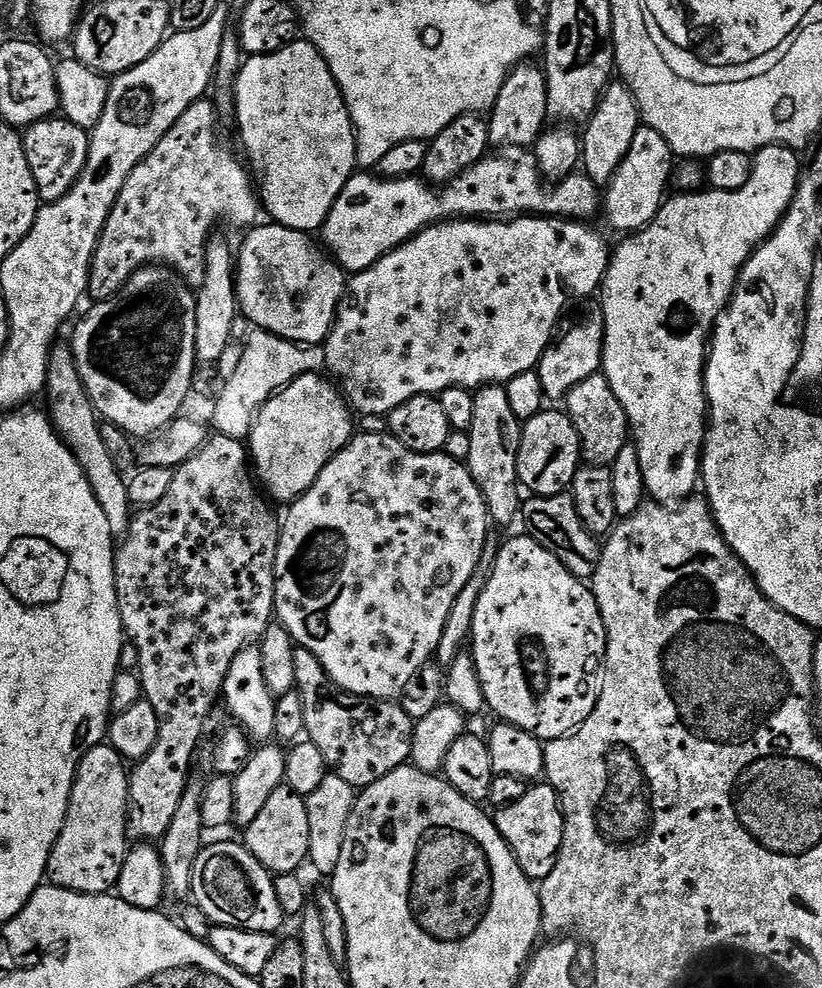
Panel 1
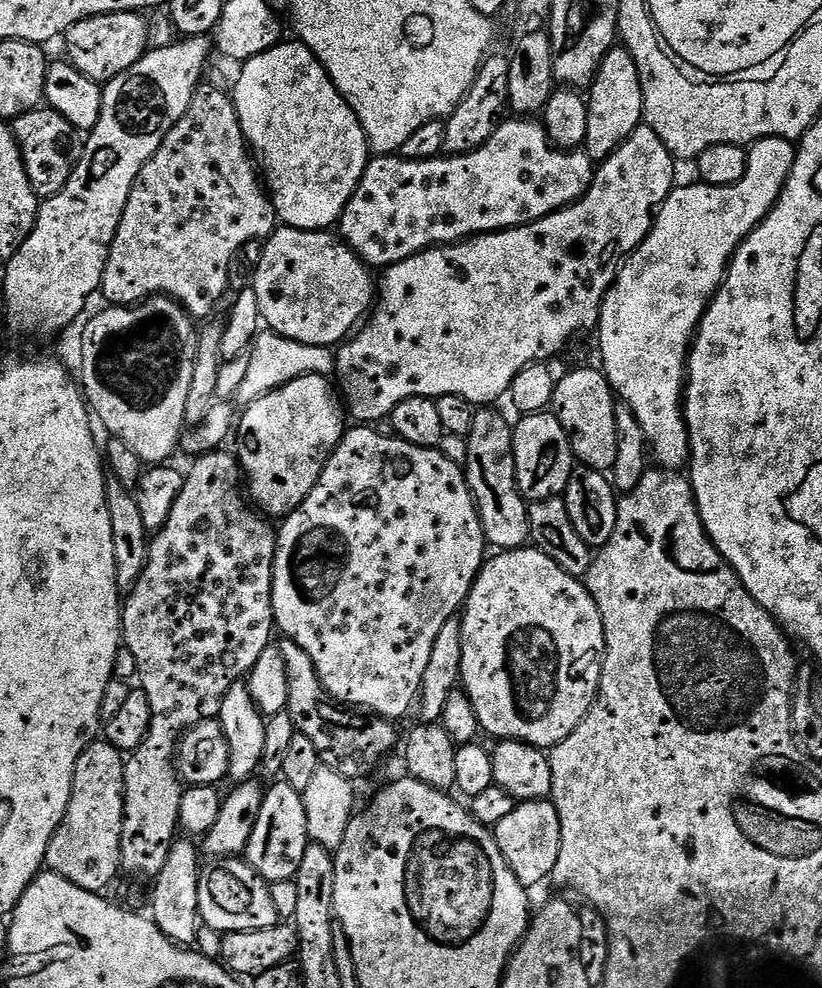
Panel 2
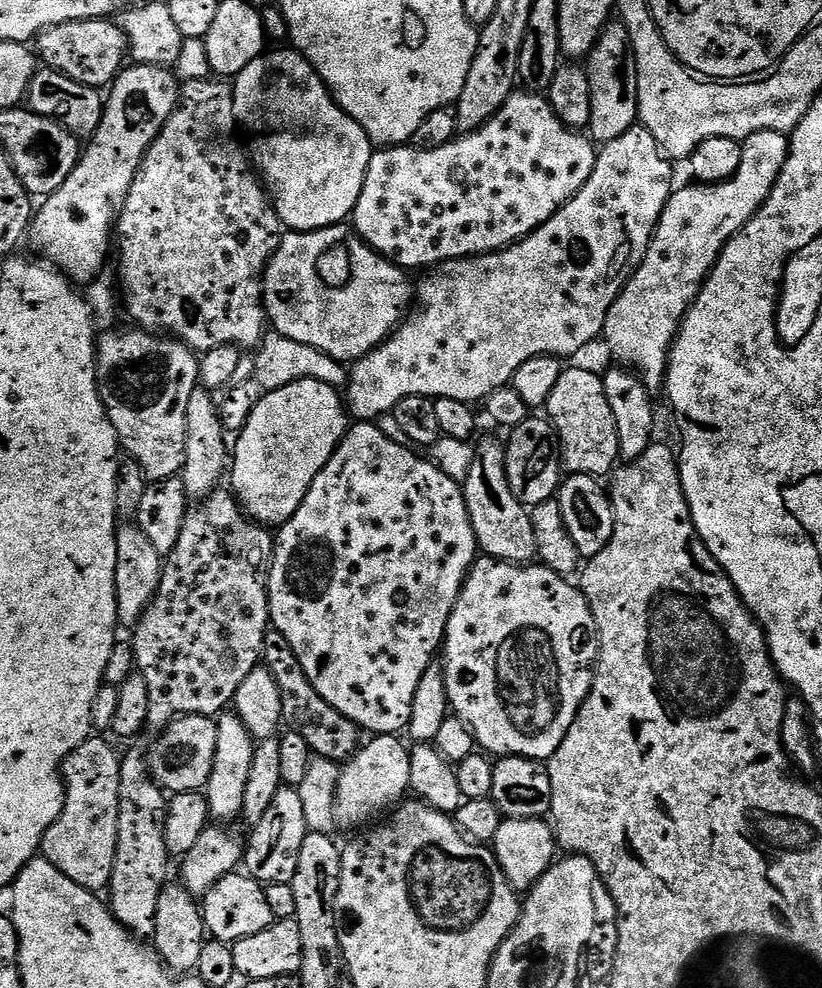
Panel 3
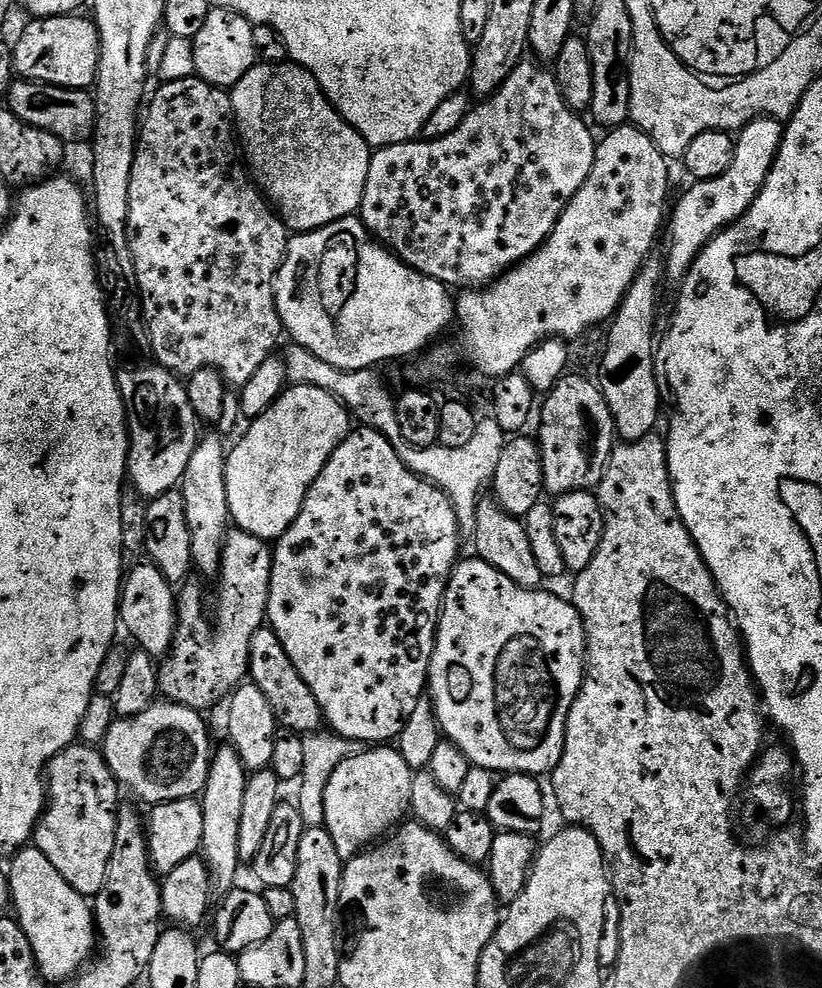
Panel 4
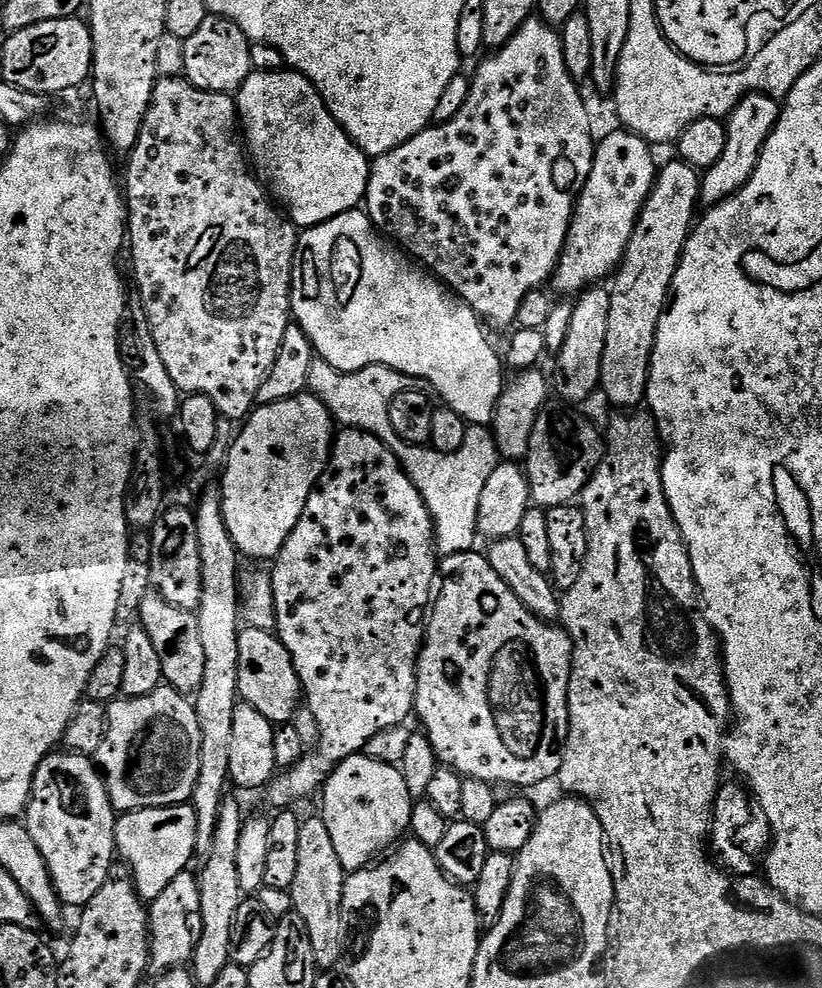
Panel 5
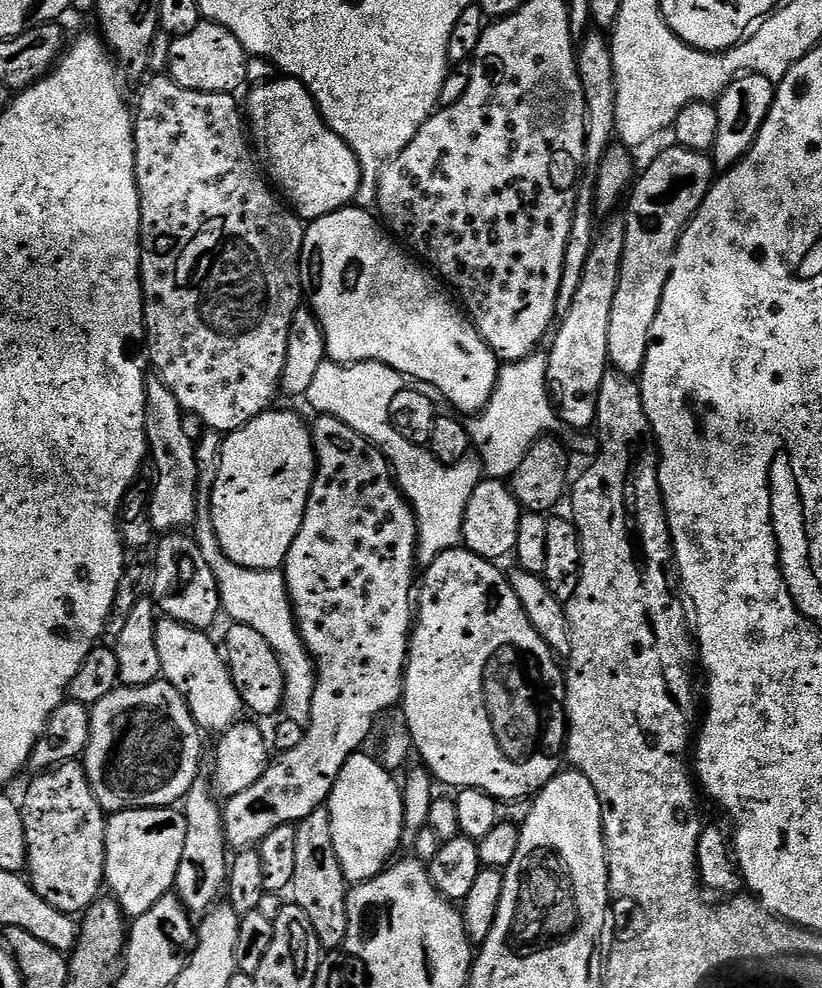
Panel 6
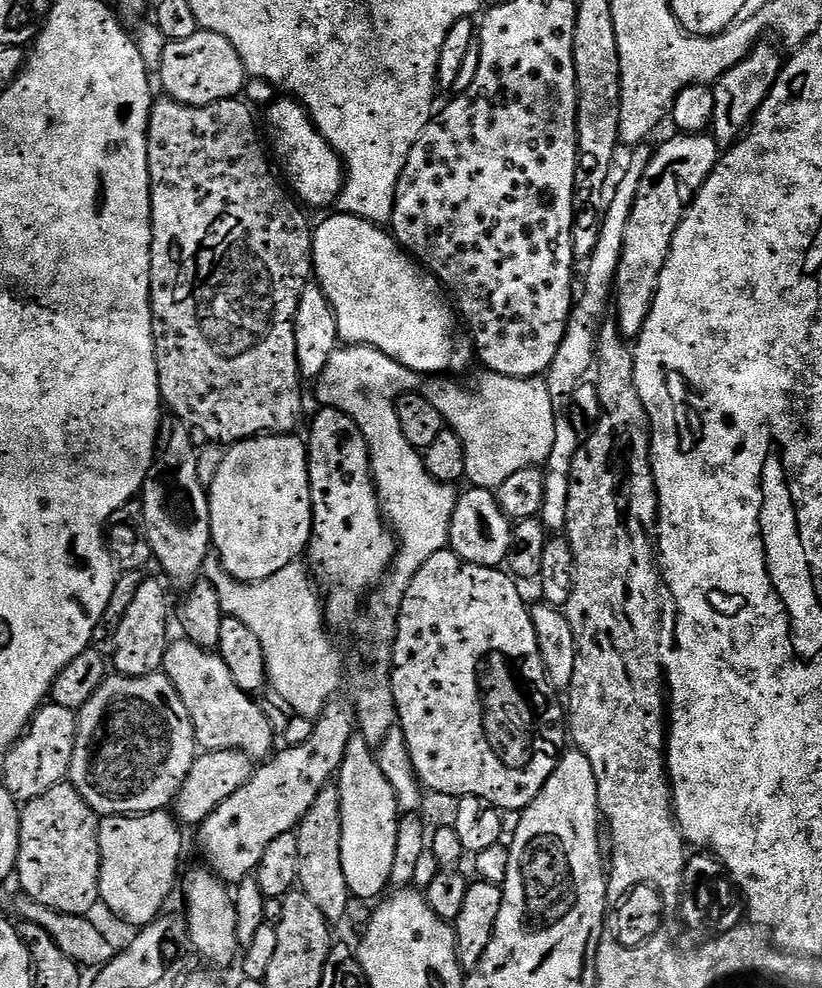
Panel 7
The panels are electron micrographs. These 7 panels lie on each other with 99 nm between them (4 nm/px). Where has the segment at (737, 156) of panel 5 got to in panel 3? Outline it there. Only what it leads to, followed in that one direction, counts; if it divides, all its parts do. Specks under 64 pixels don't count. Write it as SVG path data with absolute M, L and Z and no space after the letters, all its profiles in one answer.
M770 130L747 136L742 142L742 166L738 166L738 170L729 180L721 184L692 182L689 183L689 188L677 187L669 196L638 270L626 282L616 299L616 305L608 314L603 335L603 339L608 340L613 358L616 359L613 361L617 365L635 369L649 390L663 389L664 374L668 370L668 352L676 341L676 334L688 313L688 307L696 301L696 295L704 285L708 273L716 265L716 259L720 257L724 247L748 225L750 218L754 218L754 214L766 202L770 190L774 190L774 182L780 177L780 171L788 157L788 141L789 137L785 133Z

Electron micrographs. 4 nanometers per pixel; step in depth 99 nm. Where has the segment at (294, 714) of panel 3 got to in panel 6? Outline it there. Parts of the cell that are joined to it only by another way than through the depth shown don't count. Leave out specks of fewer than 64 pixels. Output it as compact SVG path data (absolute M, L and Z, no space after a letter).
M229 623L228 633L222 640L222 655L228 666L228 673L234 682L234 690L242 698L245 709L256 716L272 716L284 706L284 675L278 666L278 656L270 650L270 642L251 626Z

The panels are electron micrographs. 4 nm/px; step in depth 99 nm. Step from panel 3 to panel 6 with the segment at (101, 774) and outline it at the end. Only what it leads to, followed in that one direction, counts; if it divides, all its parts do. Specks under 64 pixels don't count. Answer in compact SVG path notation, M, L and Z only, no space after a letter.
M71 760L39 773L35 779L24 792L24 804L22 800L28 847L27 879L54 910L83 914L106 884L106 813L98 798L94 798L83 763Z

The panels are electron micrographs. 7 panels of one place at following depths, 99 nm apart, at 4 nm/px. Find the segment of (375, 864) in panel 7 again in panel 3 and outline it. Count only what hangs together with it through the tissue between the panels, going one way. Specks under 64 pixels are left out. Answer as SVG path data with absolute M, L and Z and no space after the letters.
M394 734L375 735L343 765L335 800L335 820L339 829L359 829L403 801L402 796L409 791L410 750L400 739Z

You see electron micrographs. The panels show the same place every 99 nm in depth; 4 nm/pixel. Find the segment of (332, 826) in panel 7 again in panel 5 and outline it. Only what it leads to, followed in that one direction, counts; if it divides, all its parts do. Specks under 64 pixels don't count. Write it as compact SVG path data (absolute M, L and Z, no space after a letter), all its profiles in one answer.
M319 815L305 819L298 830L298 874L294 877L292 906L306 922L306 934L310 934L310 947L314 949L317 969L332 970L344 956L344 916L342 906L346 871L334 850L333 839L326 822Z

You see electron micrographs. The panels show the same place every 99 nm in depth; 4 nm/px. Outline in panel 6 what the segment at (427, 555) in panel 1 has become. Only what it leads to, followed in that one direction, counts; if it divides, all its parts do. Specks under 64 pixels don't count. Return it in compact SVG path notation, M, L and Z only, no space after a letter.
M333 416L315 417L311 425L312 444L316 447L316 477L310 490L310 498L306 506L306 514L302 518L302 526L298 530L298 538L294 538L294 546L290 546L290 554L284 559L283 574L284 581L288 587L288 600L292 604L292 613L296 616L296 630L300 633L302 642L306 646L309 656L312 658L316 670L316 685L314 686L314 698L310 706L310 716L306 719L306 731L302 742L294 746L294 750L286 750L279 753L269 763L262 778L250 786L248 790L242 791L237 796L227 797L224 809L224 833L228 839L228 847L232 850L252 850L271 834L278 830L278 826L287 824L299 824L316 808L323 808L328 803L331 791L334 790L335 780L338 778L342 766L346 765L347 759L359 753L367 742L376 719L383 712L388 712L392 707L401 703L404 695L404 665L408 663L408 642L412 638L414 627L414 584L412 579L417 579L418 565L416 562L416 515L412 512L412 506L408 503L403 492L400 491L391 471L390 465L384 453L375 448L370 441L362 438L346 422L342 422Z

